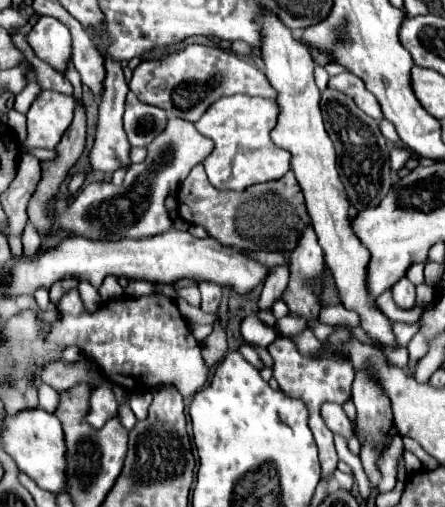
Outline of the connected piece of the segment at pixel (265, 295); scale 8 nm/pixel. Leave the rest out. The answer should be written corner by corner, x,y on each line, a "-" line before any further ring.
286,266
272,268
272,274
264,282
264,290
260,294
260,308
272,310
272,304
282,298
286,286
288,286
288,268

